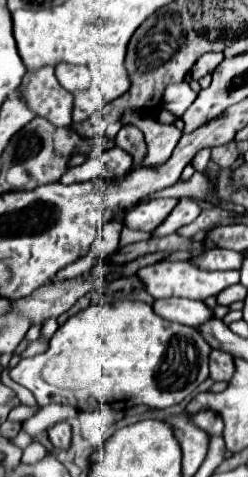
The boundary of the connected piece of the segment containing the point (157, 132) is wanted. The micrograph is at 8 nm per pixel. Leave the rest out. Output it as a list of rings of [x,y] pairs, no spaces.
[[[129,110],[122,116],[123,125],[131,124],[139,127],[145,135],[147,155],[139,163],[139,167],[161,167],[171,157],[181,131],[175,125],[159,123],[157,119],[147,117],[141,110]]]

